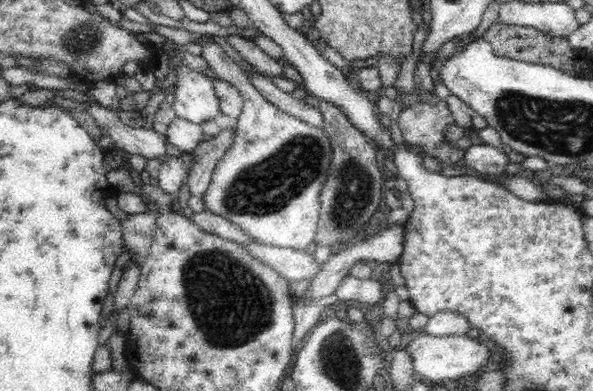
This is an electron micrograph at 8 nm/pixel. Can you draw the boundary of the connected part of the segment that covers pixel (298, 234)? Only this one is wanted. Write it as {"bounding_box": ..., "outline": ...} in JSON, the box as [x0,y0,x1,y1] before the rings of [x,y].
{"bounding_box":[201,43,332,251],"outline":[[[216,43],[205,44],[201,47],[209,69],[214,74],[214,79],[227,81],[238,88],[243,97],[243,110],[237,117],[237,123],[233,126],[234,137],[232,143],[218,161],[212,173],[210,185],[202,195],[205,210],[226,218],[230,224],[234,224],[247,235],[249,242],[257,245],[266,245],[276,249],[292,249],[293,251],[305,251],[315,239],[320,213],[318,193],[323,181],[326,181],[326,173],[330,167],[332,148],[328,142],[328,136],[321,128],[308,125],[297,117],[282,111],[266,101],[258,90],[250,84],[248,76]]]}

